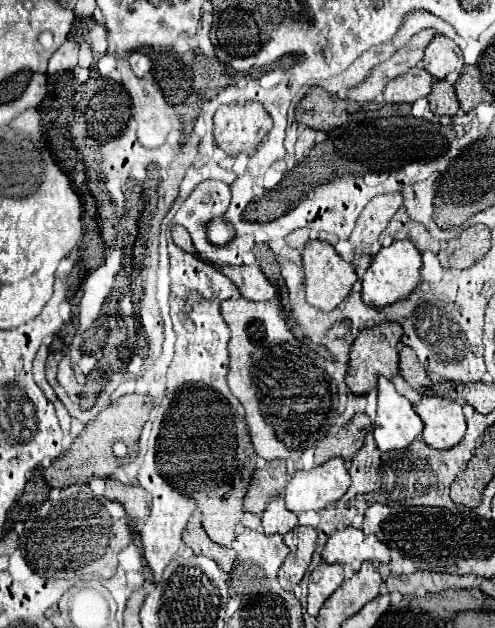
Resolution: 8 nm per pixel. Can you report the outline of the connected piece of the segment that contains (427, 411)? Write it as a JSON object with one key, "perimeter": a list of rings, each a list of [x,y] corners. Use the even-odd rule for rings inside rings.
{"perimeter":[[[426,395],[416,405],[416,413],[424,423],[422,439],[432,449],[452,449],[458,445],[466,433],[466,421],[462,405],[436,395]]]}

